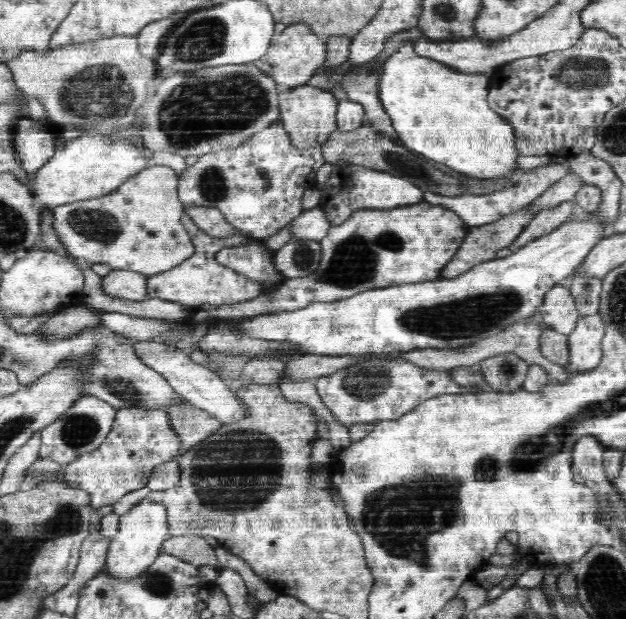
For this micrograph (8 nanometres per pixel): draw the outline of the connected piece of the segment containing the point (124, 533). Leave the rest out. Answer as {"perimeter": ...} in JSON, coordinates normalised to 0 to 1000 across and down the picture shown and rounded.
{"perimeter":[[[236,801],[219,809],[203,829],[192,834],[188,856],[179,868],[169,900],[168,918],[187,932],[219,932],[235,919],[259,887],[259,877],[272,866],[270,830],[267,817],[244,809]]]}

